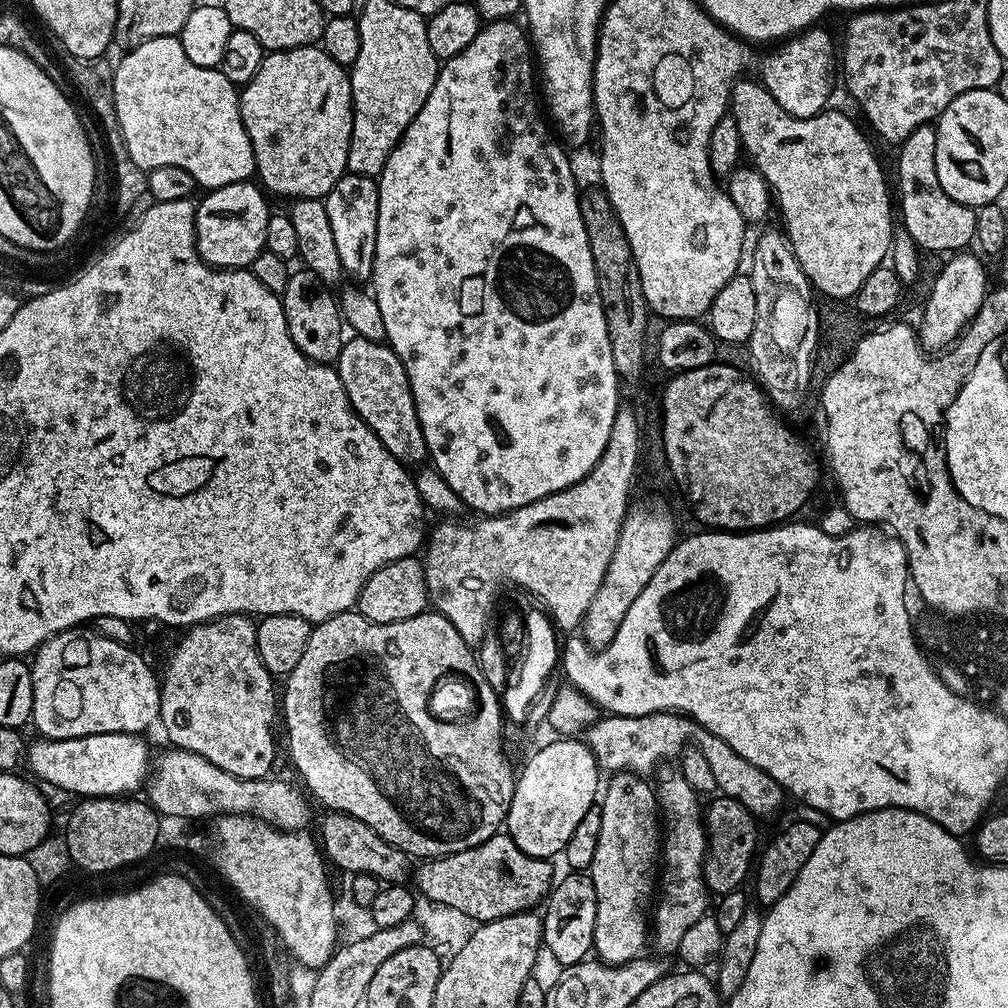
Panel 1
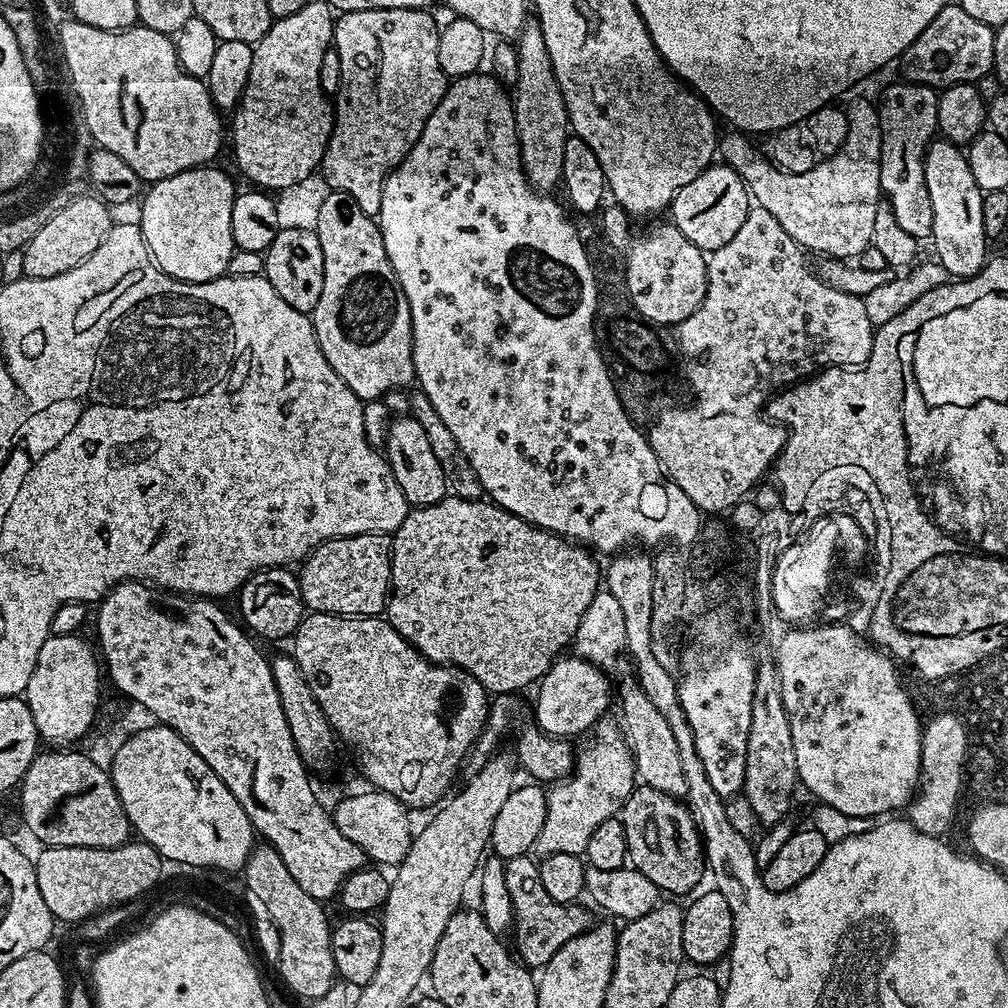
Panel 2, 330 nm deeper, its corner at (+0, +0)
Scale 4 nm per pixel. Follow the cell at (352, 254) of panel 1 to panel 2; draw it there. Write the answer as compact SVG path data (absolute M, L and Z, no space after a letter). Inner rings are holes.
M331 191L318 213L315 234L322 246L324 281L322 298L318 298L318 306L314 306L310 315L324 363L332 367L332 372L338 374L350 390L354 390L360 402L387 397L387 392L395 388L407 389L416 374L412 357L410 302L406 302L406 294L402 294L402 286L390 266L379 223L366 215L350 194Z

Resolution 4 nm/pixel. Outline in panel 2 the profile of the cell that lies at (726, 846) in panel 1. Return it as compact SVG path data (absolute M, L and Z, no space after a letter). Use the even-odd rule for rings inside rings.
M637 786L633 788L618 819L624 823L626 830L631 867L646 874L646 878L650 878L661 893L673 892L676 896L684 896L691 888L701 887L700 879L706 873L704 841L696 817L687 803L656 789Z

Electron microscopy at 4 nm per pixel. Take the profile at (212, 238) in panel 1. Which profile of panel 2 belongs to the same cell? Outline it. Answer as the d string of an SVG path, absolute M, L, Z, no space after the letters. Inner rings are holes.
M216 166L186 169L185 172L174 174L173 177L157 180L148 188L149 192L147 189L142 196L144 205L140 208L138 227L148 247L148 253L165 274L185 284L211 284L219 281L228 271L232 253L237 251L232 215L238 188L232 185L232 180L226 173L219 172L214 167Z

